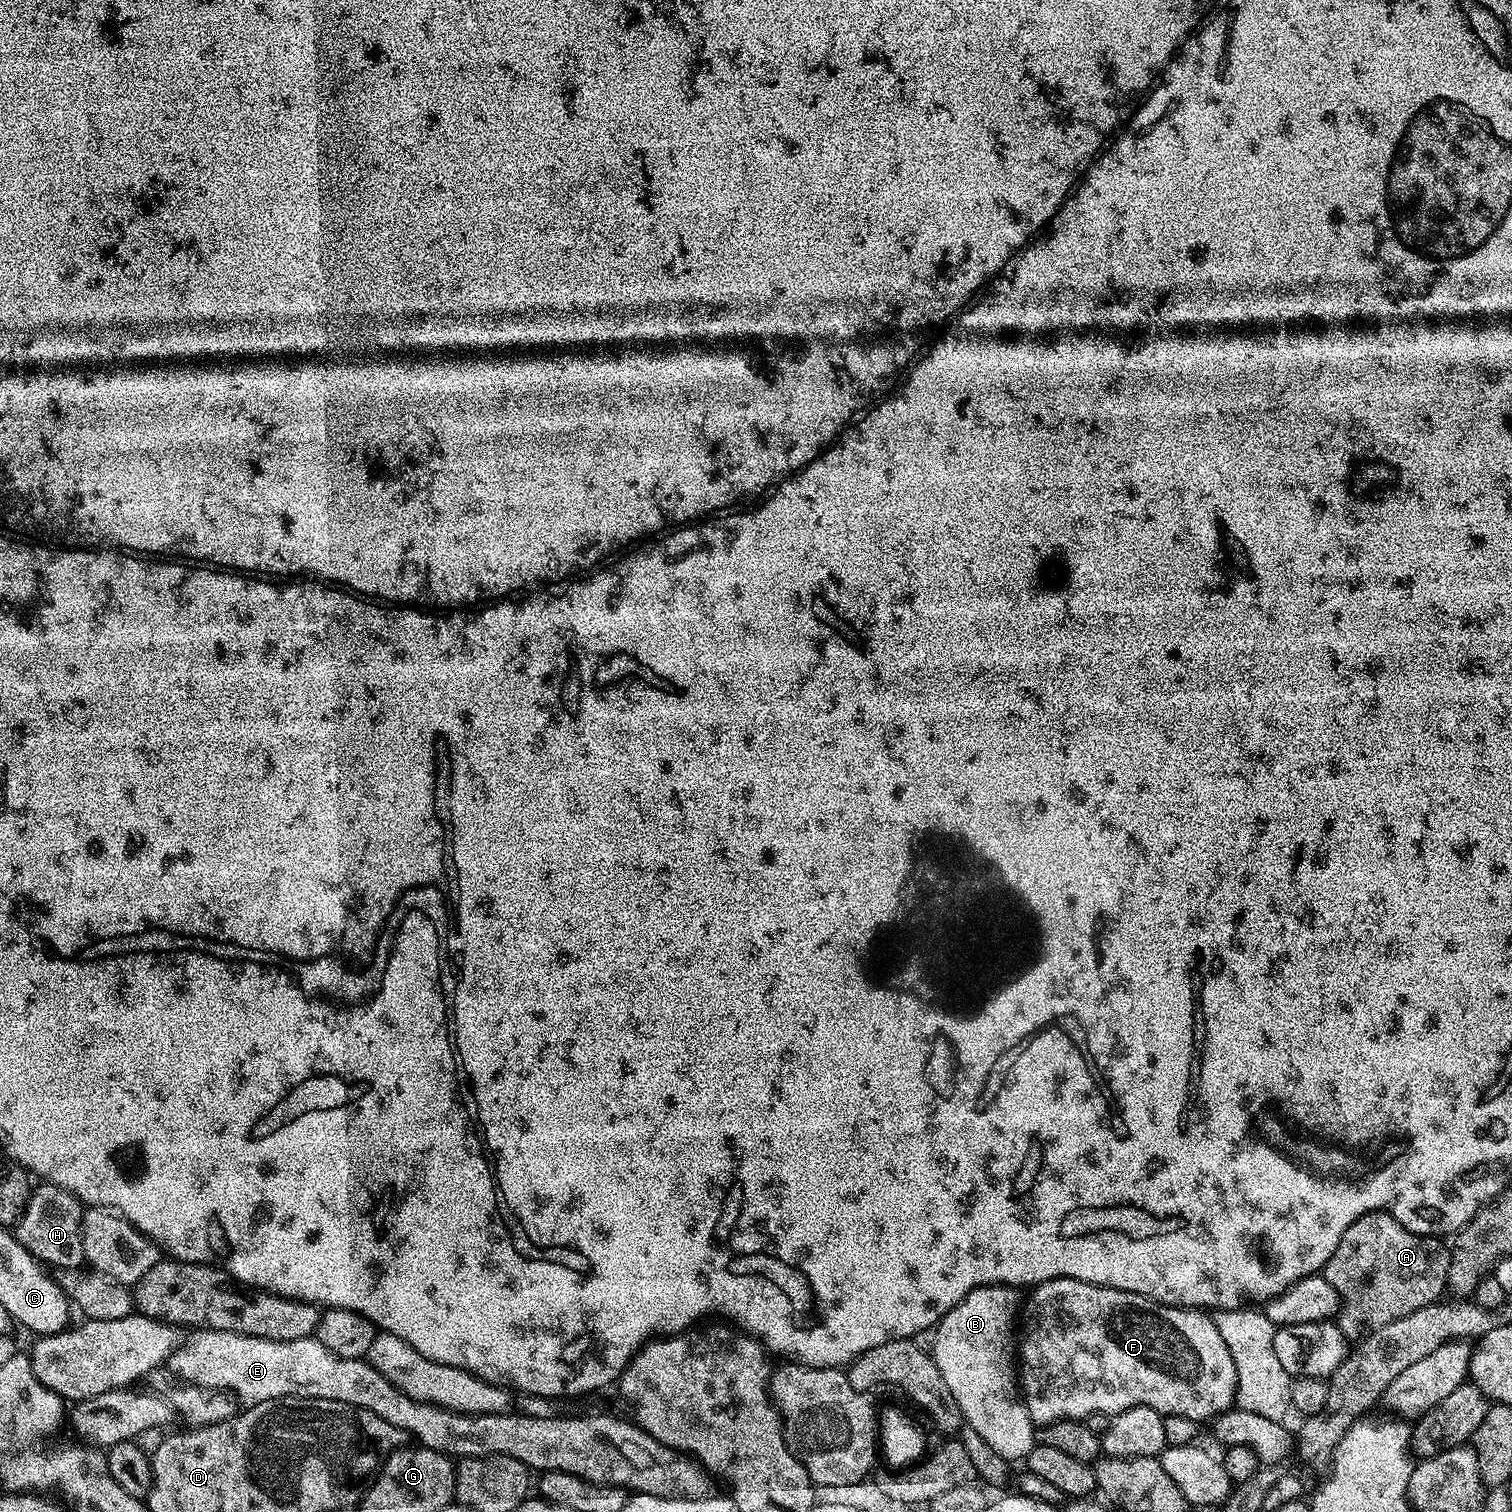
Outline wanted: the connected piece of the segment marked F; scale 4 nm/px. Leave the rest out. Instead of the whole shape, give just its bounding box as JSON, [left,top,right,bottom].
[1018,1278,1235,1425]

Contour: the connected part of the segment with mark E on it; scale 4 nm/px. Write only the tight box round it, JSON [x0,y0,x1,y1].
[170,1330,714,1500]

